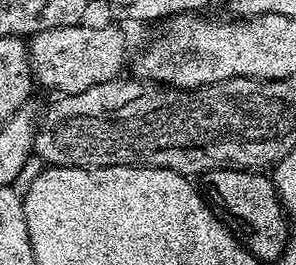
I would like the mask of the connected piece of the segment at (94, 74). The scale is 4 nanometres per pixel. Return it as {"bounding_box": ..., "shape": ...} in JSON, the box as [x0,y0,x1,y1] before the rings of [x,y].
{"bounding_box":[29,24,125,96],"shape":[[[87,24],[53,27],[37,32],[30,39],[29,52],[31,60],[41,60],[41,52],[45,52],[45,80],[35,80],[36,85],[44,91],[55,90],[61,96],[74,96],[93,88],[95,84],[109,81],[125,62],[120,36],[120,32],[113,28],[99,28],[95,32]]]}

